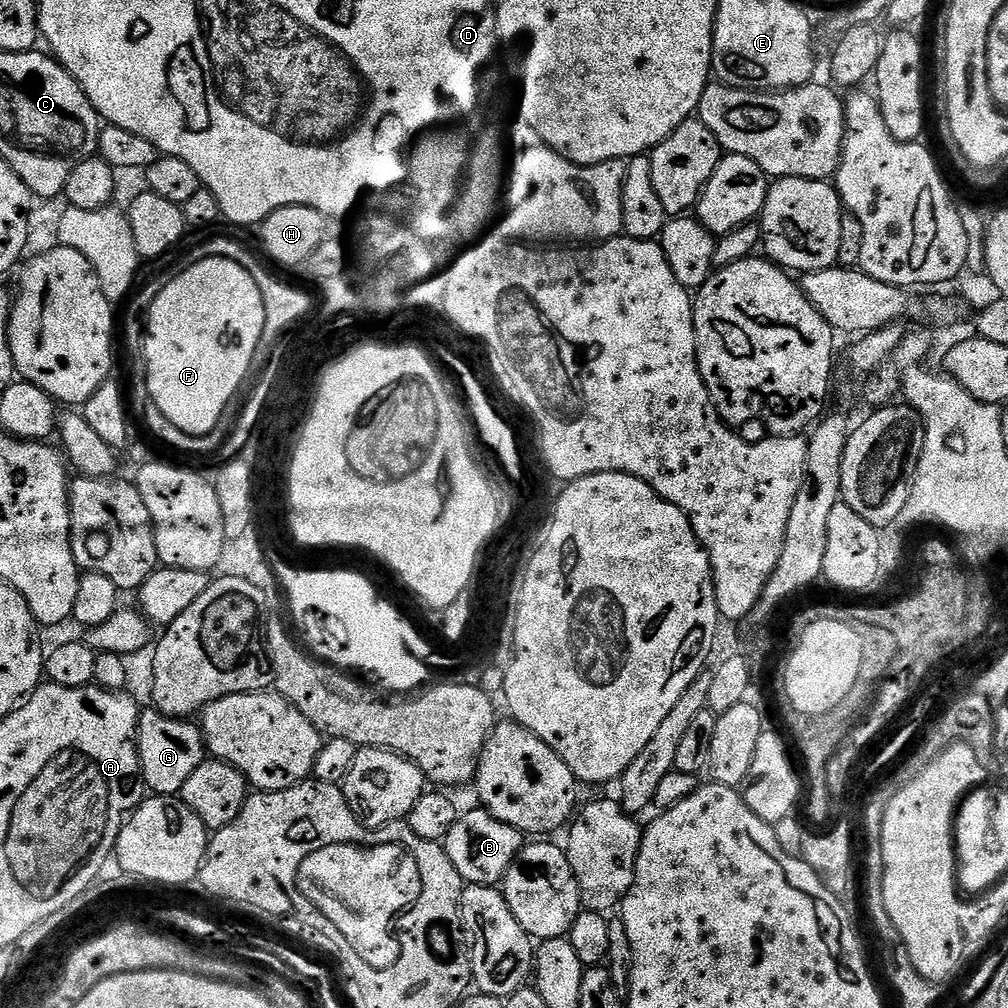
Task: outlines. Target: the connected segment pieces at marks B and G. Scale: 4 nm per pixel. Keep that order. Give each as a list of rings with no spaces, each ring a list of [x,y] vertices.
[[[475,806],[468,813],[457,815],[454,826],[444,837],[442,843],[450,862],[454,862],[458,874],[462,874],[465,885],[486,884],[496,886],[503,881],[516,860],[521,848],[526,843],[523,832],[514,830],[514,826],[506,826],[506,822],[498,822],[482,806]]]
[[[148,706],[140,713],[136,727],[136,749],[140,755],[140,774],[145,789],[158,796],[175,797],[186,786],[186,778],[202,766],[206,759],[204,734],[199,723],[188,718],[164,716],[155,706]]]

